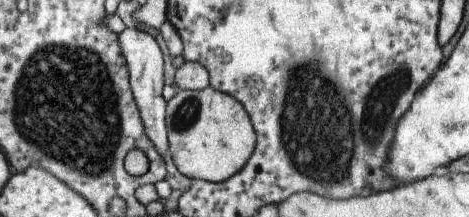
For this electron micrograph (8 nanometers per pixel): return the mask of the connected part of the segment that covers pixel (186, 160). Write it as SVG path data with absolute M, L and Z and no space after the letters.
M210 86L199 91L175 89L174 95L165 102L165 131L167 151L170 152L174 166L188 179L214 183L226 180L246 164L255 145L254 129L242 105L232 96Z

